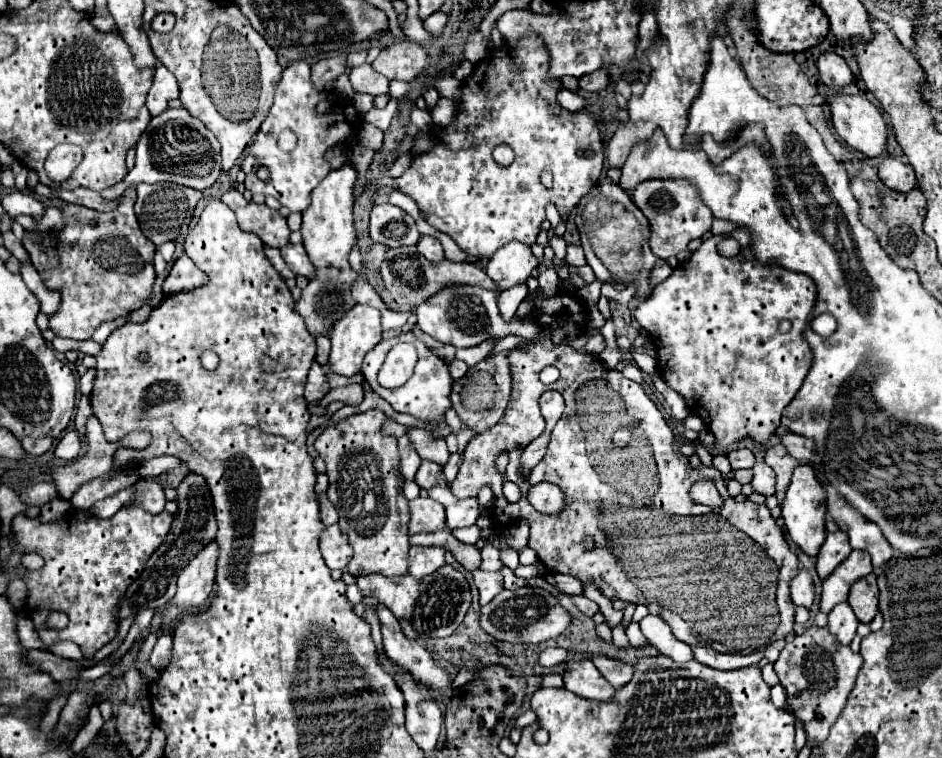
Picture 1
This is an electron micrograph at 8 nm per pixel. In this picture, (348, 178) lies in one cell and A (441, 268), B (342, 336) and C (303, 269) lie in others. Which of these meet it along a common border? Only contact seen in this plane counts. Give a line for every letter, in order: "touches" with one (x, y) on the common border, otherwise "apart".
A: apart
B: touches (330, 327)
C: touches (309, 260)

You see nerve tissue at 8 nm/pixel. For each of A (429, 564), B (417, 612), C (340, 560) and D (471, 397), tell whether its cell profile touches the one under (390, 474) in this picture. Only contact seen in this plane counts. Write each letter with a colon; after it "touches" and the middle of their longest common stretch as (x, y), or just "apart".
A: touches (406, 559)
B: touches (382, 574)
C: touches (347, 542)
D: apart

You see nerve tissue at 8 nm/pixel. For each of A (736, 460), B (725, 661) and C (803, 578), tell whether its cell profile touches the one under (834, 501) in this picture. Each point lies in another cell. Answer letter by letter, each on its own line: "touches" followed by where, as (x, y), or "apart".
A: apart
B: apart
C: apart

